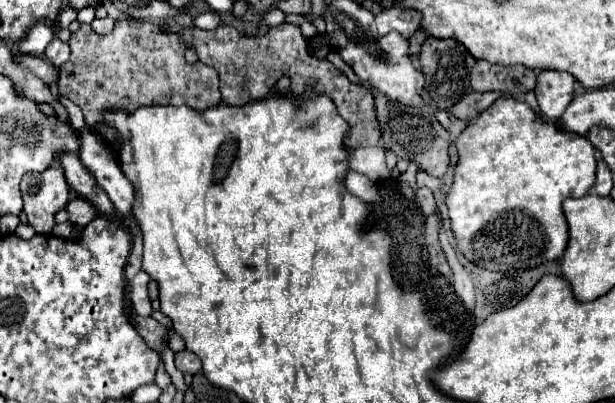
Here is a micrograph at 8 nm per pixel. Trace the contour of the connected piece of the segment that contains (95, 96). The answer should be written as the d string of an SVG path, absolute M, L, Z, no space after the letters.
M126 17L114 25L114 29L108 35L98 35L92 31L90 25L82 25L76 33L68 39L70 45L70 59L60 67L60 79L58 89L60 95L66 95L72 103L76 103L86 123L96 127L102 121L102 111L106 109L120 109L134 111L144 105L188 105L198 111L208 109L216 103L220 103L220 91L218 91L218 73L216 69L204 65L204 63L188 63L184 59L186 43L182 35L166 31L162 25L156 23L136 23L134 19Z

